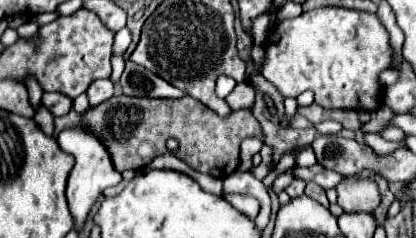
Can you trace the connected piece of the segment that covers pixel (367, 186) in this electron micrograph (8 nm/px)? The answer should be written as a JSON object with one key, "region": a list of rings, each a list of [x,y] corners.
{"region":[[[344,179],[344,183],[340,183],[336,191],[338,191],[338,205],[344,209],[344,213],[356,213],[356,211],[372,213],[380,205],[380,191],[374,179],[362,179],[360,183]]]}

